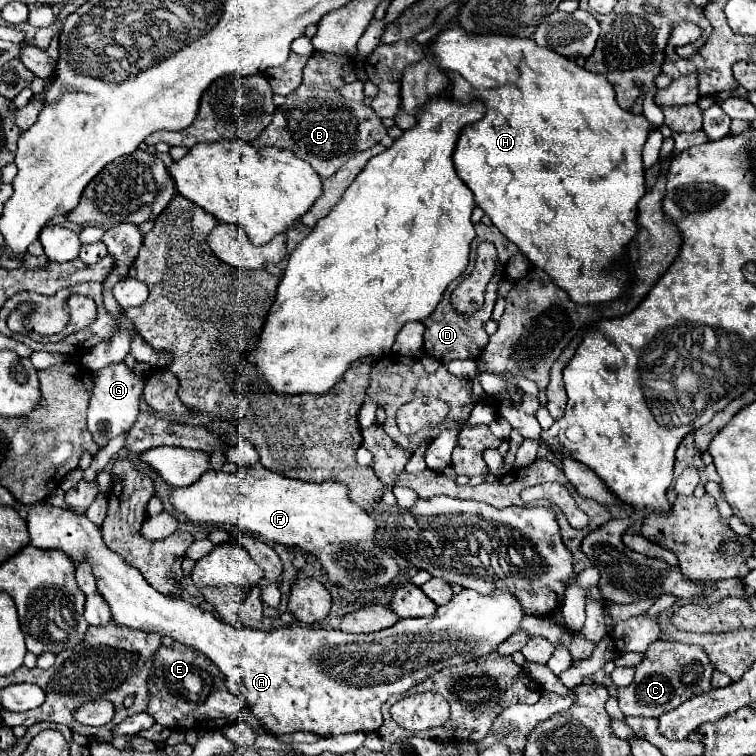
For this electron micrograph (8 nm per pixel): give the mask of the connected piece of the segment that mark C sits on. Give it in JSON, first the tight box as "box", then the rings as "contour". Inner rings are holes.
{"box":[618,641,714,717],"contour":[[[674,641],[652,643],[642,663],[636,667],[634,681],[628,687],[618,689],[620,711],[632,717],[660,717],[662,713],[678,707],[678,703],[710,691],[712,671],[714,667],[700,645],[684,645]]]}

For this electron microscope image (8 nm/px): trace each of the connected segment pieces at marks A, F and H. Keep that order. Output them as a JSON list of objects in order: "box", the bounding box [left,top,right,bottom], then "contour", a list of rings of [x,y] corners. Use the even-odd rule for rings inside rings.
[{"box":[26,501,524,737],"contour":[[[38,501],[30,505],[26,523],[28,523],[32,547],[46,549],[46,551],[50,549],[62,551],[72,559],[74,565],[80,565],[82,561],[90,563],[92,573],[96,577],[96,593],[100,593],[106,599],[112,619],[118,625],[168,635],[174,641],[186,647],[192,647],[204,653],[208,659],[212,659],[218,665],[218,669],[224,673],[228,689],[232,693],[240,693],[246,697],[252,715],[258,719],[262,729],[274,737],[292,735],[298,731],[310,731],[320,737],[332,737],[332,735],[356,733],[356,731],[362,731],[362,733],[374,731],[382,725],[380,709],[390,695],[408,691],[410,687],[422,683],[424,679],[428,679],[436,671],[442,671],[444,667],[466,663],[478,655],[492,653],[494,647],[498,647],[498,643],[506,641],[508,635],[516,633],[518,623],[524,617],[518,599],[514,599],[510,593],[496,591],[494,595],[480,595],[480,593],[464,589],[460,595],[454,595],[450,603],[438,607],[438,611],[432,617],[400,619],[390,629],[368,633],[368,635],[350,635],[344,631],[332,631],[332,629],[320,629],[320,627],[298,627],[298,625],[284,627],[274,633],[248,629],[248,627],[236,629],[232,625],[222,623],[212,613],[202,611],[200,607],[192,603],[158,593],[136,567],[126,563],[116,551],[104,545],[100,529],[88,517],[78,517],[76,513],[54,507],[52,503]],[[324,665],[336,665],[336,677],[330,675]],[[352,679],[380,679],[380,683],[354,685]]]},{"box":[170,467,396,591],"contour":[[[264,467],[238,469],[234,473],[206,471],[196,483],[170,491],[172,507],[192,523],[228,523],[240,532],[298,547],[320,559],[332,583],[348,591],[388,585],[396,573],[396,561],[374,541],[376,521],[346,495],[340,483],[306,483],[288,479]]]},{"box":[426,17,654,303],"contour":[[[454,17],[454,19],[448,19],[442,25],[442,29],[434,35],[434,39],[430,39],[430,45],[426,45],[426,49],[430,49],[430,53],[434,55],[436,67],[446,71],[446,75],[450,77],[450,91],[448,91],[450,99],[452,101],[456,99],[462,105],[480,101],[484,105],[484,109],[486,109],[482,121],[476,121],[476,123],[472,123],[472,125],[462,129],[460,139],[458,139],[456,149],[454,149],[456,173],[470,187],[470,191],[474,193],[476,205],[492,219],[492,223],[504,233],[506,239],[516,243],[518,249],[528,255],[532,265],[542,267],[554,281],[560,283],[562,289],[568,291],[568,295],[576,303],[600,303],[600,301],[614,299],[614,295],[618,295],[618,291],[622,291],[620,283],[626,281],[626,271],[618,269],[616,261],[622,259],[628,241],[632,239],[632,235],[636,235],[636,223],[634,223],[634,219],[636,219],[636,205],[638,205],[640,197],[646,193],[646,189],[644,189],[642,145],[644,145],[644,141],[648,137],[648,131],[654,125],[650,125],[644,115],[636,117],[630,111],[624,111],[622,107],[618,107],[614,89],[612,89],[610,81],[606,79],[606,75],[590,73],[584,67],[580,67],[574,61],[570,61],[568,57],[564,57],[564,55],[560,55],[560,53],[556,53],[552,49],[536,45],[532,39],[506,37],[506,35],[486,35],[486,33],[470,33],[464,27],[460,27],[458,19]]]}]

